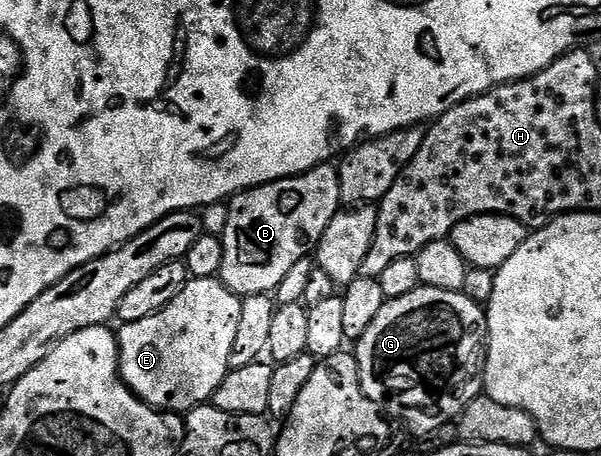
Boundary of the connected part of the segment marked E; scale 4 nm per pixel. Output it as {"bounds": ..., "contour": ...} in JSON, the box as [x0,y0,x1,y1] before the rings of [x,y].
{"bounds":[118,278,242,413],"contour":[[[188,278],[187,284],[157,313],[141,321],[122,324],[118,328],[119,375],[132,393],[158,411],[186,413],[194,407],[210,404],[215,391],[225,381],[229,370],[229,352],[237,338],[237,324],[241,322],[242,298],[223,283],[223,280]]]}

